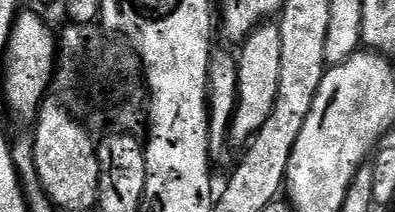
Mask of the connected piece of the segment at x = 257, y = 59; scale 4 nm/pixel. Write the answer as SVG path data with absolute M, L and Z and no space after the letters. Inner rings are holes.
M267 22L261 28L242 41L237 53L238 61L238 101L234 103L234 117L230 120L228 140L240 146L246 146L250 140L268 122L272 106L276 106L276 94L280 90L280 30Z

